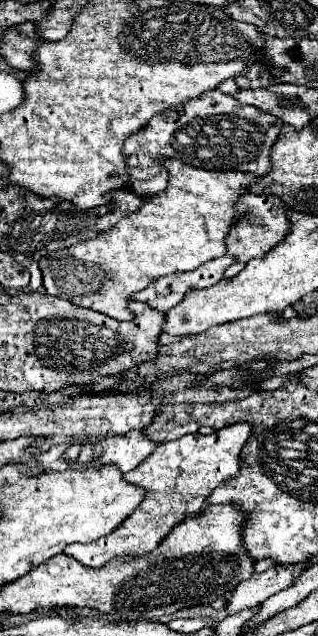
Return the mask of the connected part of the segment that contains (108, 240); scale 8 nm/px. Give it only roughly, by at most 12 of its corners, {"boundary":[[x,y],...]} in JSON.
{"boundary":[[165,160],[165,192],[41,258],[47,294],[115,320],[225,254],[261,176]]}

